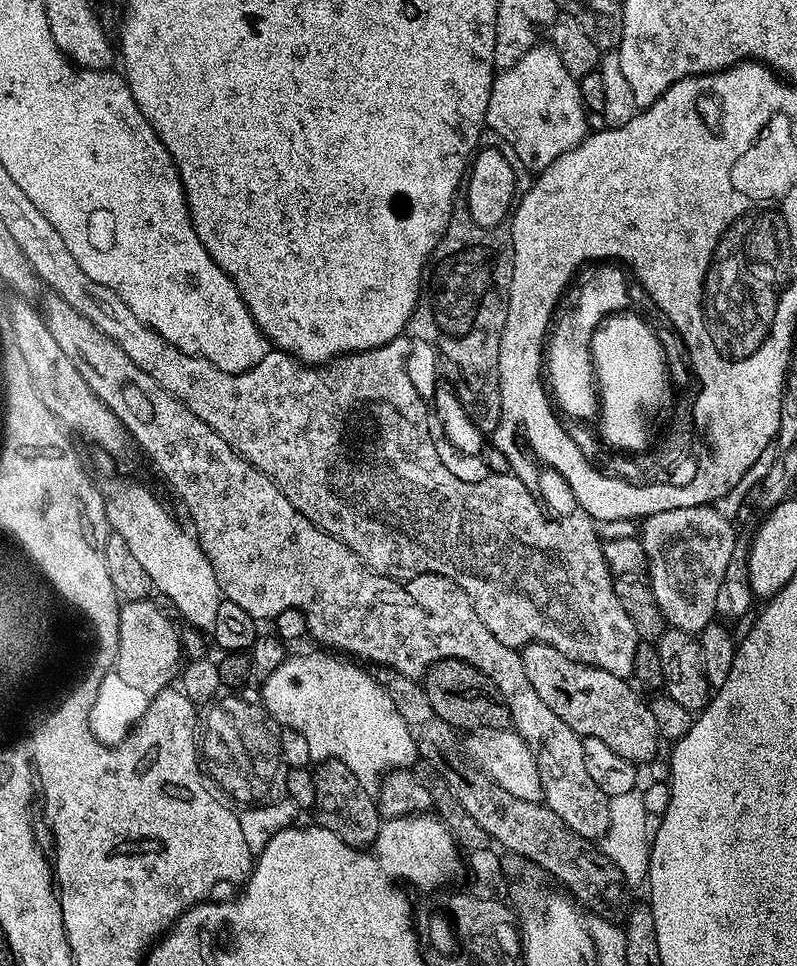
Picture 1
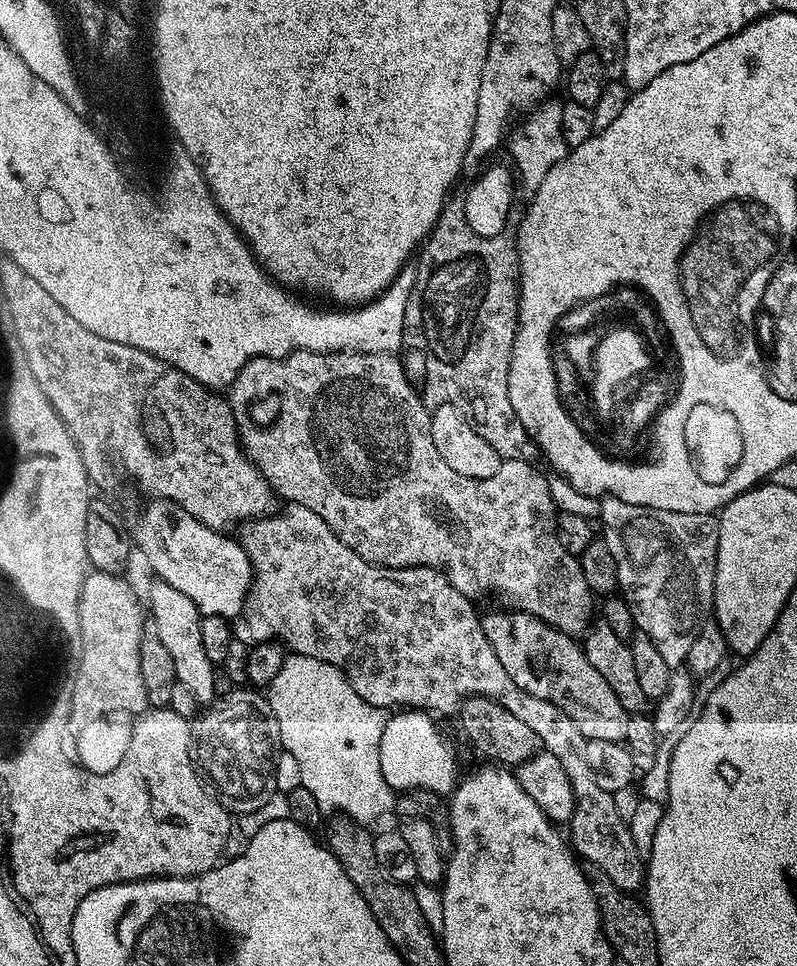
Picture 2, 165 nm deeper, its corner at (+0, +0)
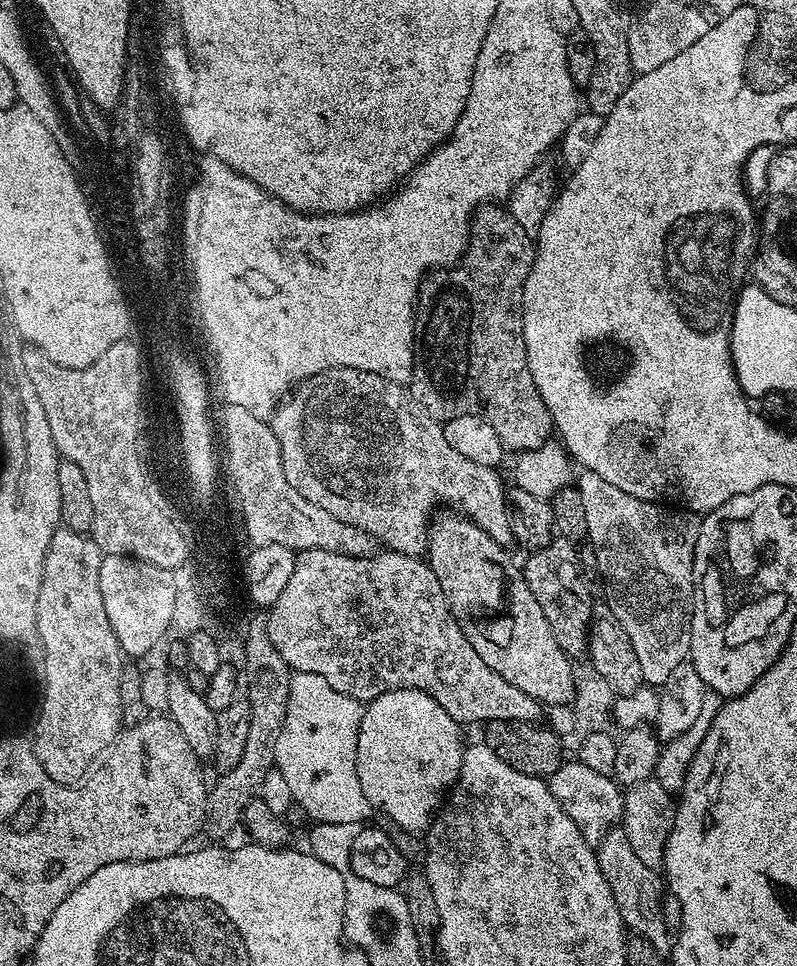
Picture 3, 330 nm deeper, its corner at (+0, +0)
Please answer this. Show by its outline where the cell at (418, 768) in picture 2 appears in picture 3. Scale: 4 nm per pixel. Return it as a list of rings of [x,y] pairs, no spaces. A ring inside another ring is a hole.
[[[409,688],[390,690],[378,698],[367,701],[364,717],[360,723],[360,733],[358,734],[356,765],[358,766],[358,782],[362,782],[362,794],[366,794],[366,798],[372,803],[373,809],[377,813],[385,812],[389,816],[387,819],[391,823],[397,824],[402,830],[413,834],[427,833],[428,829],[432,827],[432,821],[437,815],[446,793],[460,776],[460,767],[462,766],[462,758],[466,747],[466,740],[460,737],[460,731],[462,731],[462,728],[457,720],[450,718],[450,714],[446,714],[446,710],[442,710],[442,706],[438,706],[438,702],[434,702],[434,698],[430,698],[430,694],[426,694],[422,690],[410,690]]]

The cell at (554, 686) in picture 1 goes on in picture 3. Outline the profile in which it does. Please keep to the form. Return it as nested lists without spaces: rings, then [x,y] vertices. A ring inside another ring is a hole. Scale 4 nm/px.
[[[459,514],[447,515],[437,515],[429,523],[426,562],[434,570],[438,586],[442,586],[442,594],[450,606],[452,617],[458,622],[462,634],[466,634],[470,646],[474,646],[474,654],[478,654],[478,658],[482,658],[482,662],[486,662],[494,674],[506,678],[510,686],[518,686],[518,690],[522,690],[522,694],[530,699],[539,700],[544,706],[567,705],[574,695],[574,668],[562,646],[558,646],[550,630],[550,622],[546,622],[542,614],[542,606],[538,606],[534,594],[530,594],[521,565],[515,564],[504,553],[507,552],[505,545],[492,540],[490,534],[486,534],[486,530],[479,528],[472,520],[466,520]]]

